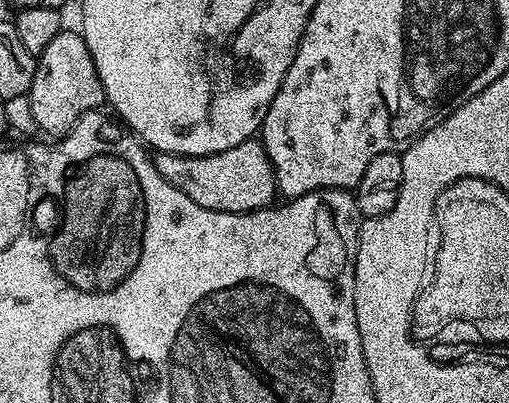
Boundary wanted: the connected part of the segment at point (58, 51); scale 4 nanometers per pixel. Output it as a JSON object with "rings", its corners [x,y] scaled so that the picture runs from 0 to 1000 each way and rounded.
{"rings":[[[120,77],[112,84],[112,94],[104,94],[104,104],[96,104],[96,114],[88,114],[84,132],[71,146],[61,226],[53,231],[53,241],[65,263],[65,293],[73,293],[77,328],[84,333],[94,328],[100,335],[94,340],[100,342],[130,337],[139,315],[165,283],[204,266],[202,216],[198,213],[198,194],[191,184],[191,164],[183,154],[183,134],[175,134],[175,114],[163,102],[163,92],[153,77]]]}

